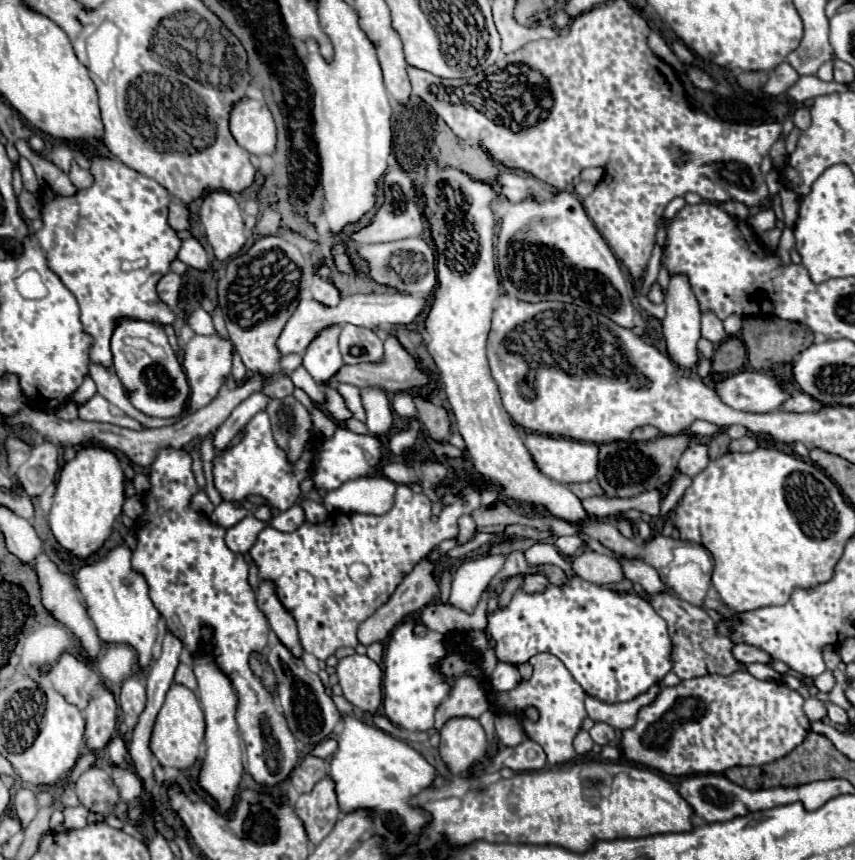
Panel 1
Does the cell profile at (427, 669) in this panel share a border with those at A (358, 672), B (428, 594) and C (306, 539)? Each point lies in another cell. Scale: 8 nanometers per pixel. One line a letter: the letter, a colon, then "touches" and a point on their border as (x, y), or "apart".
A: touches (382, 686)
B: touches (395, 627)
C: apart

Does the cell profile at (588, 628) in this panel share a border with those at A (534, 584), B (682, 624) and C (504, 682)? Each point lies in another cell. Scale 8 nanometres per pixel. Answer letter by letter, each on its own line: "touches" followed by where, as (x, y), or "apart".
A: touches (534, 593)
B: touches (666, 629)
C: touches (508, 662)

